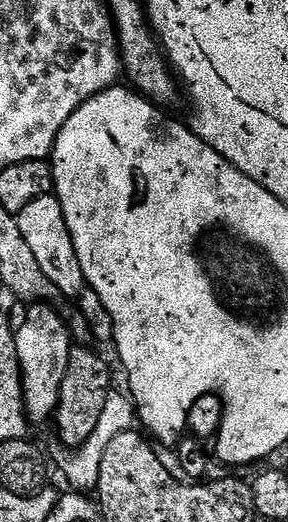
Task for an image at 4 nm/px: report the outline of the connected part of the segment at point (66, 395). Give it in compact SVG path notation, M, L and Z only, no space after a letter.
M74 345L67 360L67 372L63 376L63 388L59 388L59 404L55 415L57 430L61 433L60 441L70 448L81 448L99 428L99 420L103 415L111 395L109 388L109 366L88 345Z

